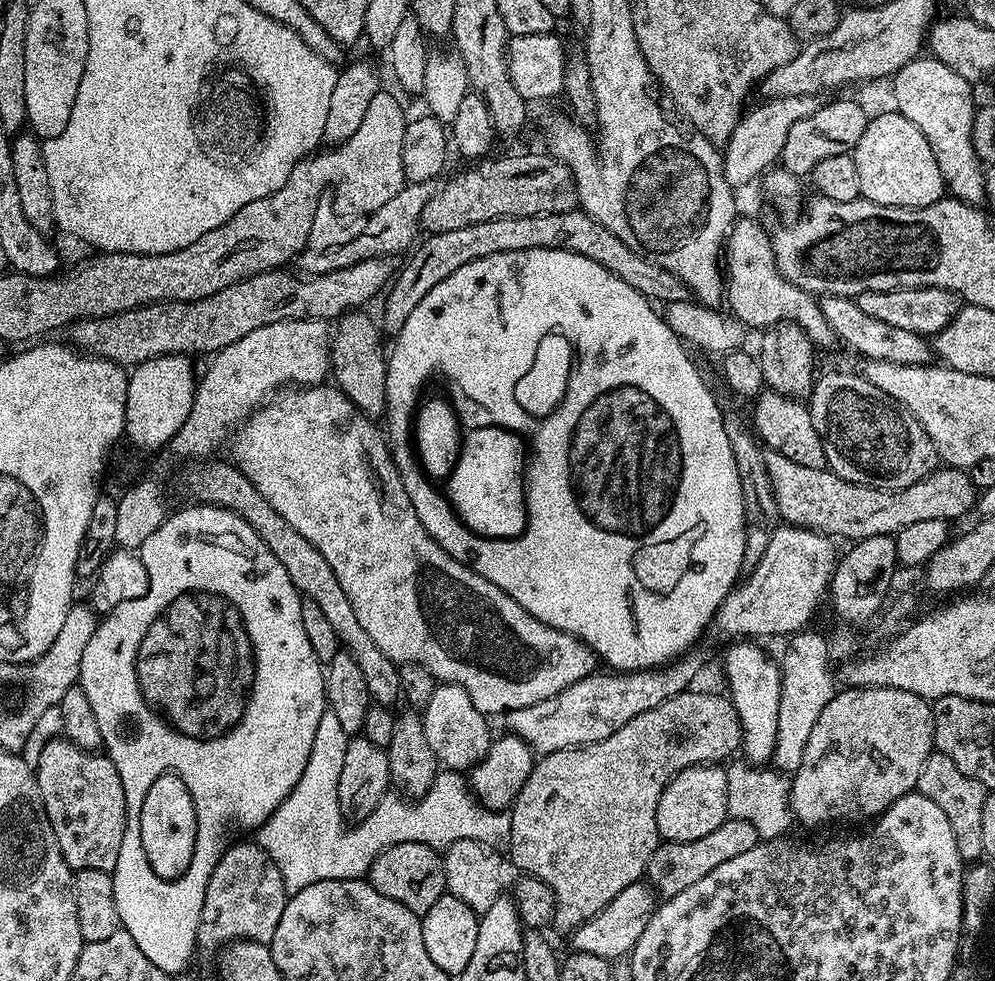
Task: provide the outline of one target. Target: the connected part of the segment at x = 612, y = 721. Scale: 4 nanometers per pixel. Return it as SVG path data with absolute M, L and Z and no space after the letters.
M690 652L663 669L606 673L607 675L593 672L572 683L566 690L554 694L554 698L546 698L534 706L522 706L507 713L507 731L525 740L536 754L547 754L564 750L566 747L574 748L602 741L638 714L657 708L677 693L687 691L693 685L691 682L701 666L702 658L698 652Z

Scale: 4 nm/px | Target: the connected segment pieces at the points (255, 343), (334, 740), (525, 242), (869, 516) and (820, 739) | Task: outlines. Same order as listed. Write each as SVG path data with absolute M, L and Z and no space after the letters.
M290 320L283 324L258 326L246 334L246 338L238 338L221 352L215 353L196 385L196 399L190 406L190 414L186 422L182 422L182 436L188 440L192 450L202 450L202 458L208 458L219 450L229 439L228 428L236 430L247 421L248 417L269 399L275 388L283 384L292 384L297 380L300 386L320 386L325 383L324 375L330 372L330 328L322 320Z
M326 710L318 722L318 728L314 730L314 746L310 750L310 756L306 762L306 768L302 770L302 776L298 778L298 782L292 787L287 798L277 806L270 814L270 818L264 821L259 828L255 829L254 840L259 844L261 848L266 850L266 854L274 862L274 866L278 866L278 874L282 874L282 882L284 883L284 891L291 894L298 890L306 890L306 886L310 886L314 882L319 880L359 880L367 877L370 866L374 862L374 858L390 846L398 846L402 842L418 842L419 844L425 844L431 848L437 850L447 850L454 842L459 840L473 840L474 842L482 842L483 844L491 844L493 848L497 850L507 849L510 845L510 830L512 829L512 817L507 811L504 810L489 810L481 806L464 788L460 785L460 780L455 771L452 770L440 770L437 771L434 782L430 786L430 790L426 790L423 796L419 798L405 798L403 795L385 794L383 798L378 802L378 806L373 810L366 819L353 823L353 828L344 828L346 823L346 817L340 810L340 803L338 802L338 778L342 774L342 758L344 757L344 744L342 743L342 725L338 722L338 717L332 711Z
M573 210L563 212L562 214L538 214L537 216L507 216L506 218L494 218L490 222L478 222L474 226L462 226L462 230L433 232L427 239L428 241L426 241L424 245L421 243L419 247L411 253L413 256L405 262L404 269L402 269L401 272L399 269L394 283L387 289L386 295L383 297L383 300L385 299L385 325L383 324L383 327L385 329L388 327L390 330L389 333L395 334L399 332L400 327L406 322L406 318L410 318L410 313L414 310L414 306L418 306L418 302L422 302L422 298L426 298L426 294L430 294L430 290L434 290L434 286L438 286L438 282L442 282L442 278L450 278L450 274L454 274L454 270L462 270L462 266L466 266L478 258L486 258L490 254L498 254L499 252L517 252L518 250L566 250L574 254L582 254L586 258L590 258L590 262L598 262L598 266L602 266L606 270L610 270L610 274L622 278L622 282L626 282L626 286L638 290L638 294L642 294L647 300L653 302L664 300L663 303L669 305L674 302L687 300L690 296L688 287L685 286L677 276L670 274L670 270L662 270L662 266L658 266L654 262L650 262L642 254L630 250L630 246L626 246L626 242L622 242L622 238L618 238L618 234L610 234L610 230L606 230L606 226L602 226L602 222L598 222L592 216L588 216L583 210Z
M765 451L766 470L776 499L779 519L786 524L821 532L824 536L855 542L875 536L895 537L914 522L926 522L938 518L955 522L975 509L978 499L969 473L963 468L937 467L926 478L914 482L914 486L900 488L897 492L885 492L882 488L871 488L843 480L827 467L811 468L798 466L782 454Z
M854 688L837 691L826 702L806 742L802 766L791 777L791 809L804 824L828 824L831 820L875 818L898 798L915 789L922 762L934 751L932 704L918 694L893 688Z

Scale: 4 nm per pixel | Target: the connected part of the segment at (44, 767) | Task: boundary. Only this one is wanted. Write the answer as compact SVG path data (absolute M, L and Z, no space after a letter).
M55 738L46 742L35 774L46 818L50 818L54 838L68 867L114 871L128 825L128 803L112 759L99 751L87 752L69 740Z

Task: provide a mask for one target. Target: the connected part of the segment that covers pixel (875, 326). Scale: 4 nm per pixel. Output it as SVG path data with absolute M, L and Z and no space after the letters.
M822 296L819 297L818 307L833 337L853 348L864 360L881 360L895 364L928 364L933 359L934 353L927 339L920 337L917 332L898 330L898 326L890 326L886 322L881 322L879 318L870 318L870 314L858 310L853 297Z

